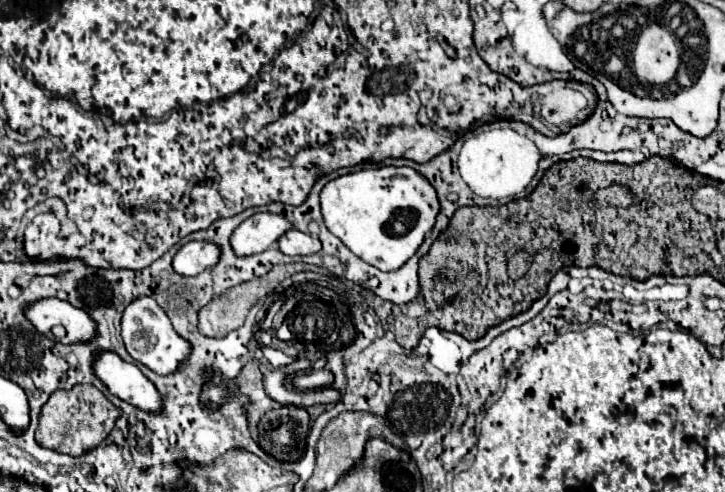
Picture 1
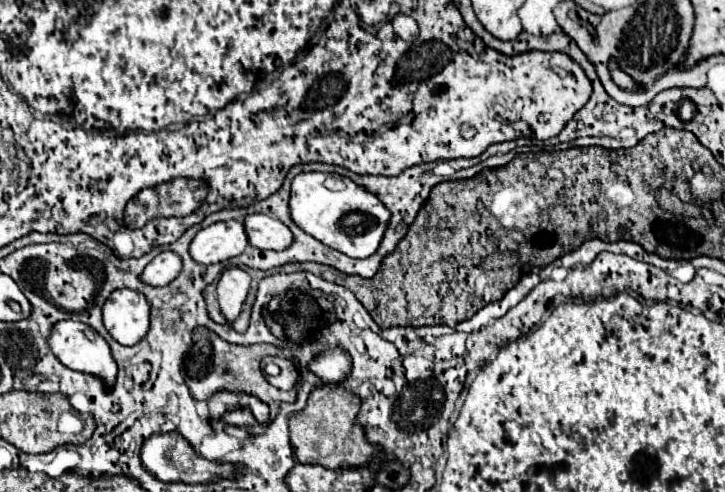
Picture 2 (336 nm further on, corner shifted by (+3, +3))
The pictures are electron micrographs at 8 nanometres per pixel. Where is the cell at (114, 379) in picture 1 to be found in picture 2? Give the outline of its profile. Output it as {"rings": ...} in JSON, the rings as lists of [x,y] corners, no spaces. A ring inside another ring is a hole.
{"rings":[[[72,319],[54,323],[52,329],[50,329],[48,345],[50,345],[52,353],[58,357],[58,361],[64,363],[68,369],[82,371],[82,373],[90,373],[90,375],[98,375],[98,377],[102,377],[108,385],[114,383],[114,377],[116,377],[118,367],[116,367],[116,361],[112,359],[110,347],[108,347],[108,343],[106,343],[98,333],[94,333],[94,329],[88,327],[86,323],[72,321]]]}

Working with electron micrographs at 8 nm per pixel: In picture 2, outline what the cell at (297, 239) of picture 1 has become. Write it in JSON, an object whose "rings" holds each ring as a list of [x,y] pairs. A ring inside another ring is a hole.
{"rings":[[[254,213],[244,217],[244,231],[248,237],[248,243],[256,249],[274,249],[282,251],[292,245],[294,237],[282,221],[276,217],[264,215],[264,213]]]}

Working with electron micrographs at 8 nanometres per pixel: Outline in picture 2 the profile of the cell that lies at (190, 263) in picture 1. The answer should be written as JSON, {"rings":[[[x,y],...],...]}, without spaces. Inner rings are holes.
{"rings":[[[162,251],[144,267],[144,271],[140,273],[140,279],[146,285],[160,287],[160,285],[168,285],[170,281],[174,281],[180,269],[182,269],[180,257],[172,251]]]}

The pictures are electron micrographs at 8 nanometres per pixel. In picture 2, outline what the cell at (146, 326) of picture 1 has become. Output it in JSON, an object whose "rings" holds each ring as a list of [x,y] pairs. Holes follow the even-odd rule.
{"rings":[[[116,289],[104,301],[102,321],[120,345],[136,345],[150,327],[150,305],[142,293]]]}

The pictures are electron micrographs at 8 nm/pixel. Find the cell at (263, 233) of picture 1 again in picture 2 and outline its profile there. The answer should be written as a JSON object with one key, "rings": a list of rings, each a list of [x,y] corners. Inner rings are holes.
{"rings":[[[224,221],[200,229],[188,249],[196,263],[212,265],[244,253],[246,245],[248,241],[242,221]]]}

